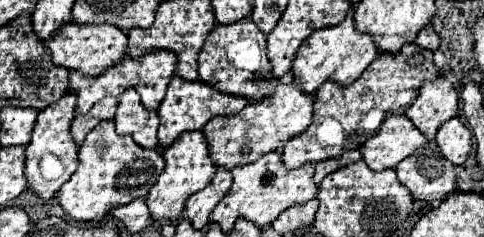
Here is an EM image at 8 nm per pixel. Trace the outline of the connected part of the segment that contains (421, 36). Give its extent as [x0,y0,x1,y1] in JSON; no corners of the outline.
[416,24,440,50]

